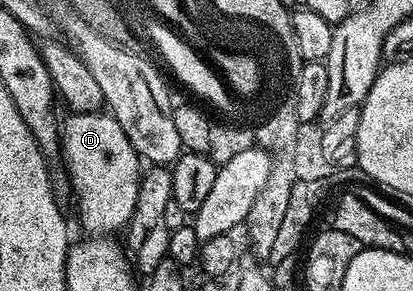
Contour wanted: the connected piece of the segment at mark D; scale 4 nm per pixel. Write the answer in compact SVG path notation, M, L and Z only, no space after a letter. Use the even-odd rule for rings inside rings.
M70 112L60 122L60 158L66 161L70 190L78 205L78 222L83 235L114 236L125 231L142 184L143 159L132 148L124 128L109 112Z

